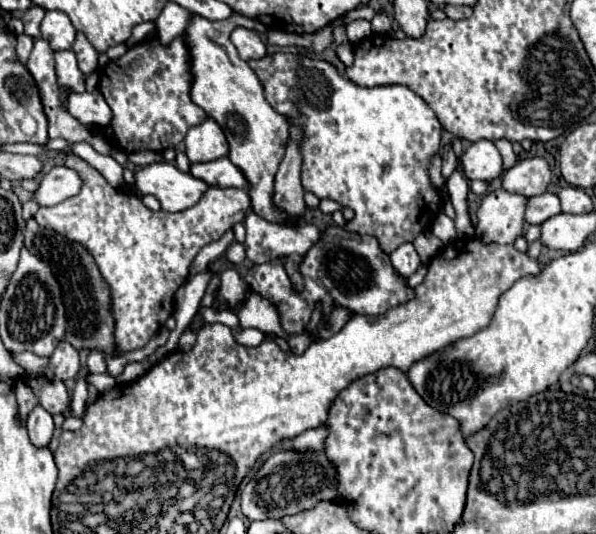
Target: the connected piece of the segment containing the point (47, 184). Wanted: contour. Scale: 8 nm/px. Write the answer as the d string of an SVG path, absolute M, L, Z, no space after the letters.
M57 166L51 168L39 182L39 188L33 192L33 198L39 206L55 206L81 190L81 178L75 170Z

